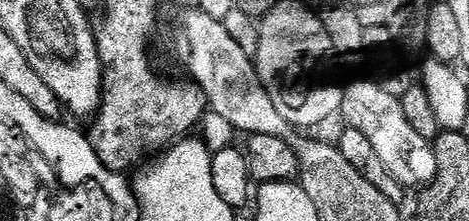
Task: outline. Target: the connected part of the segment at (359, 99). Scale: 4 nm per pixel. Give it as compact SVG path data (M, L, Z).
M378 80L355 81L351 86L348 84L343 91L341 117L347 120L350 128L361 131L361 135L373 143L373 151L377 151L381 163L389 167L389 175L393 175L393 179L400 181L404 187L426 187L437 175L434 144L417 135L409 119L405 119L405 111L401 111L399 98L382 89Z

